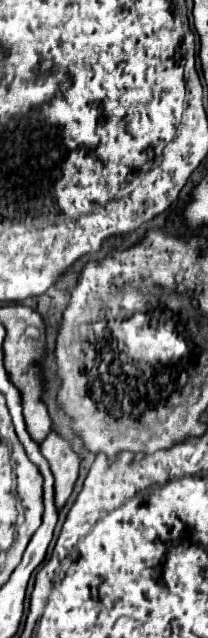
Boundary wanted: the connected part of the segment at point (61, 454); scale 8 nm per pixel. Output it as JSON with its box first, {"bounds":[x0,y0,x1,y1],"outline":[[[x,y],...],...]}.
{"bounds":[41,428,81,508],"outline":[[[55,428],[47,434],[47,438],[41,442],[41,454],[49,460],[51,472],[55,476],[55,502],[57,508],[63,508],[67,498],[73,492],[81,456],[73,452],[71,442],[67,442]]]}

